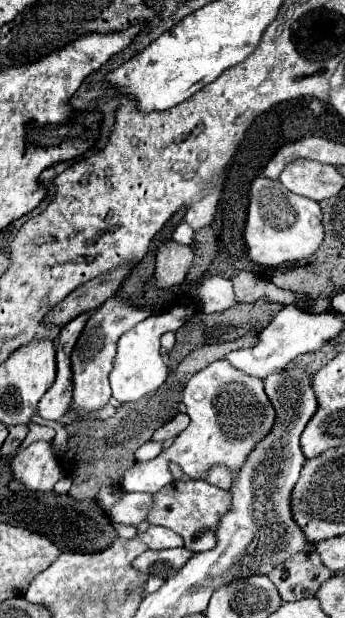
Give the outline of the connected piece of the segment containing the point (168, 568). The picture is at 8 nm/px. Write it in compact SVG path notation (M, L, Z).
M185 547L163 549L163 551L145 551L133 561L133 567L137 567L141 573L167 579L177 569L181 569L189 561L191 555L195 555L195 553Z

